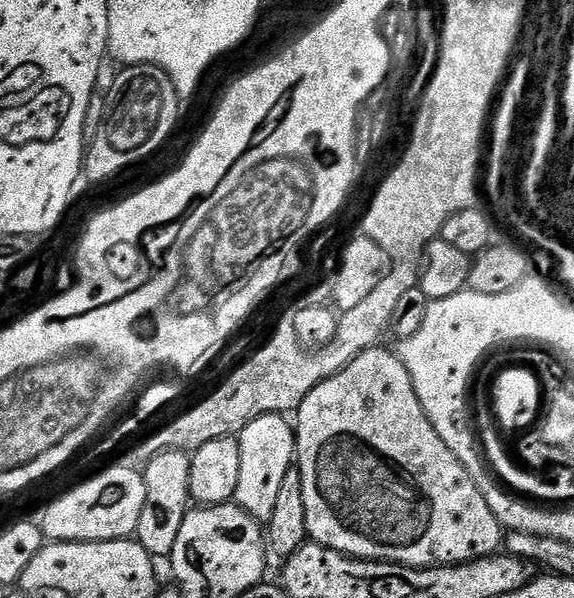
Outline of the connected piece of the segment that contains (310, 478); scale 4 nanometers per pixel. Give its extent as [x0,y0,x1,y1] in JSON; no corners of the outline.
[296,345,504,567]

